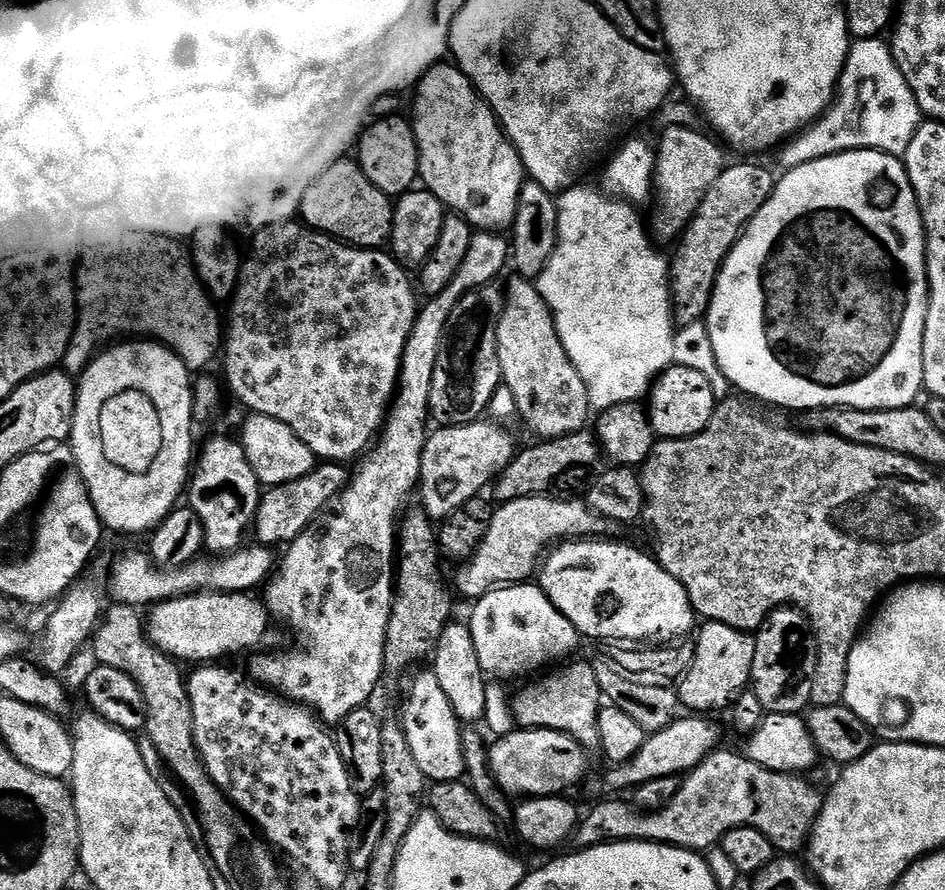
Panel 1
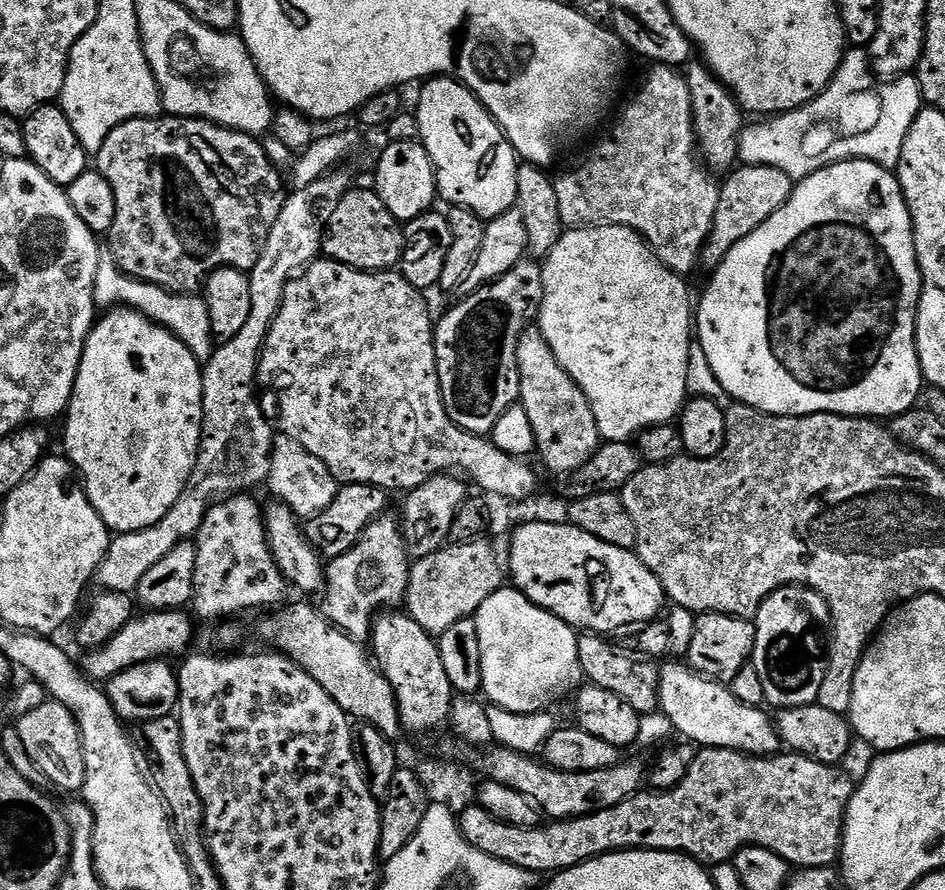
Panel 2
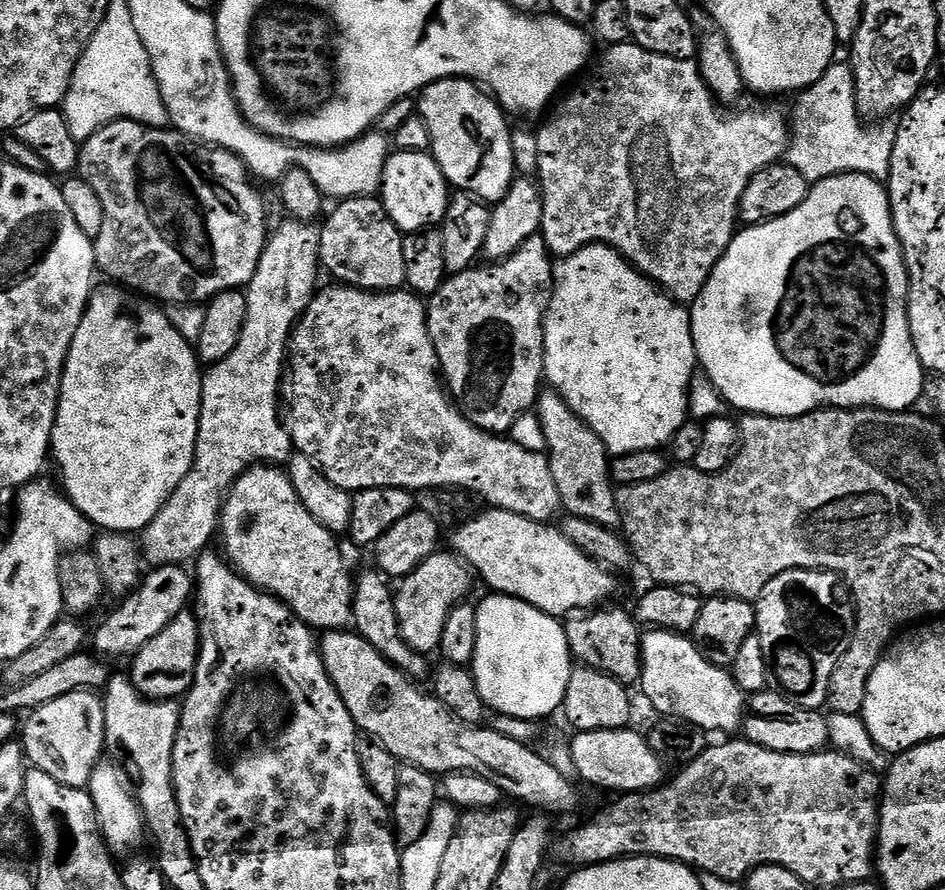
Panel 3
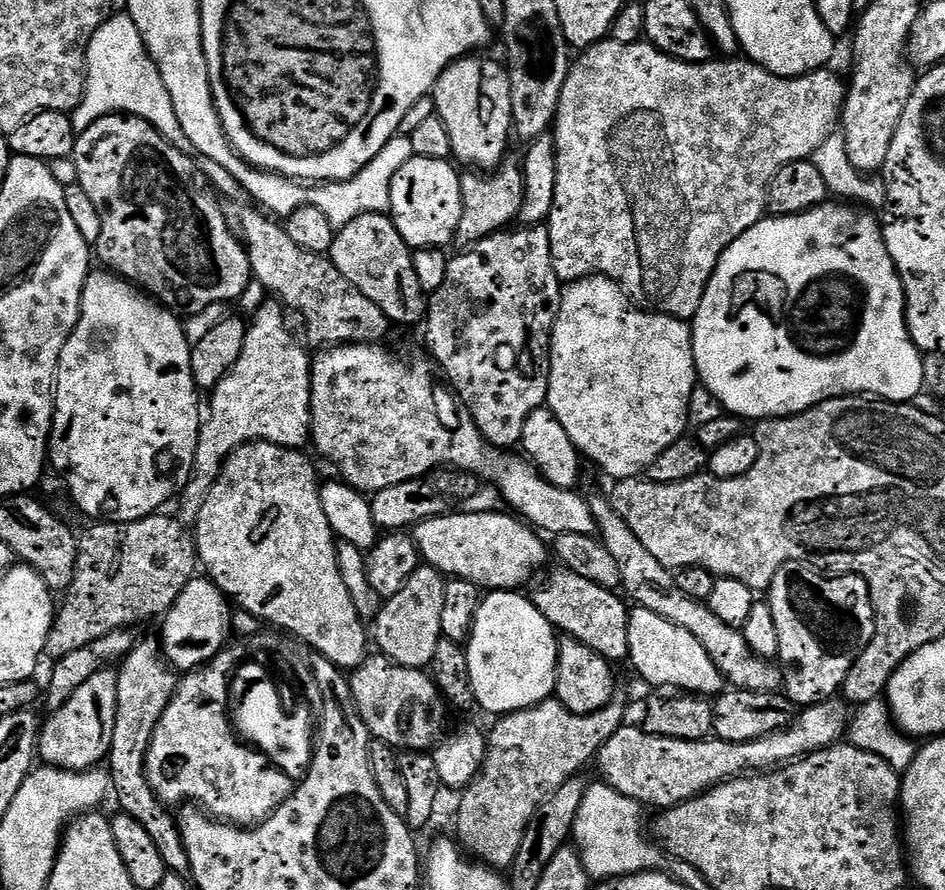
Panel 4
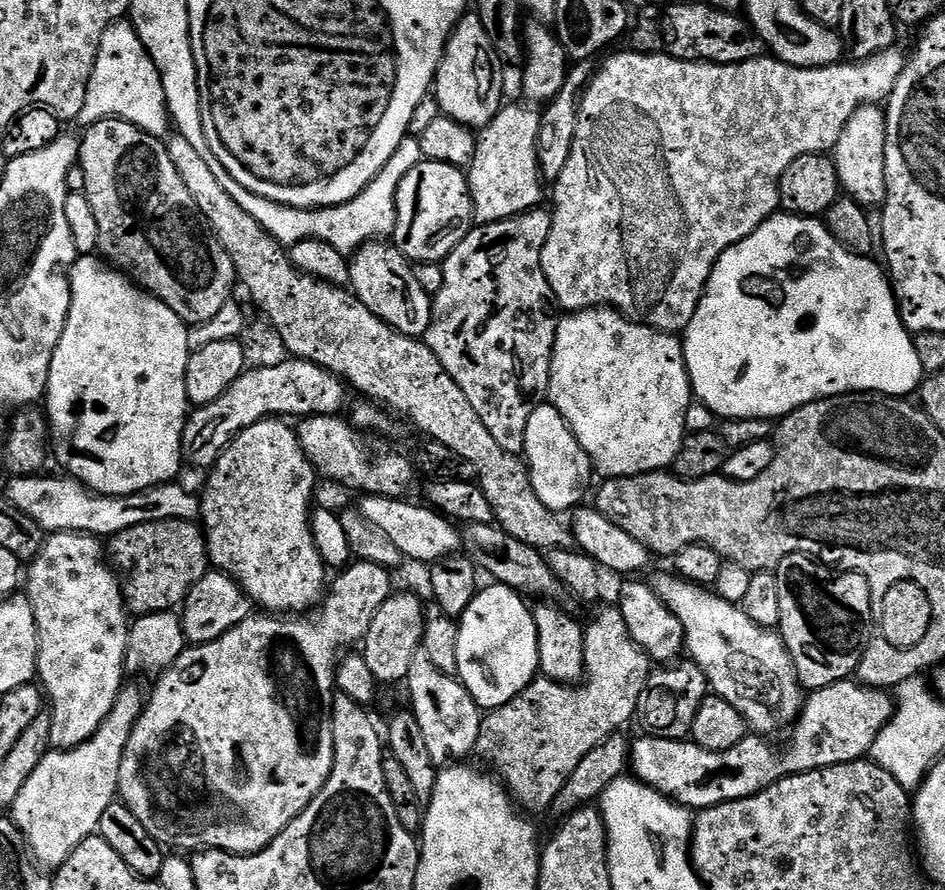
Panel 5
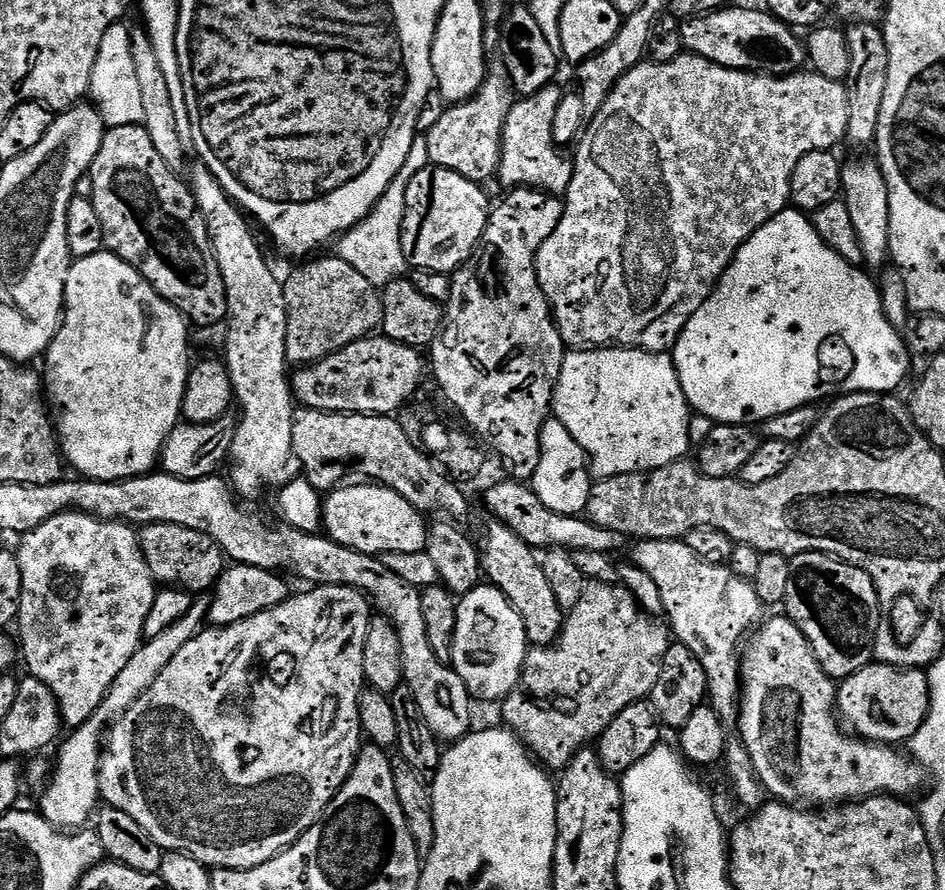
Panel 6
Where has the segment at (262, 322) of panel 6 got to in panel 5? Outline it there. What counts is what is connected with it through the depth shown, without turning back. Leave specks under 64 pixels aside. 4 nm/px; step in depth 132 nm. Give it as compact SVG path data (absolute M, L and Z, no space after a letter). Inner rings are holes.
M269 418L260 420L254 426L242 430L242 434L238 434L238 438L232 440L231 446L221 452L216 464L207 473L208 485L205 486L204 492L202 491L200 496L200 520L202 521L204 538L208 541L208 559L211 567L221 572L227 572L244 589L245 594L252 601L253 605L268 614L304 614L307 613L304 612L307 608L313 607L312 609L315 609L326 595L326 580L324 584L326 565L312 533L312 513L314 511L312 495L316 492L318 473L311 461L308 460L308 456L300 444L297 429L293 425L290 426L288 424L291 423L285 422L280 418Z

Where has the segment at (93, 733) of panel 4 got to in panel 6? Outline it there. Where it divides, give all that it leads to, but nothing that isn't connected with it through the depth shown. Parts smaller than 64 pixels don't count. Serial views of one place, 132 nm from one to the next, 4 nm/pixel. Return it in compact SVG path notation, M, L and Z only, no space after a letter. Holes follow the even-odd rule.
M73 510L70 512L63 512L54 518L50 518L46 522L42 522L42 526L38 526L33 530L33 532L23 533L22 540L24 540L24 545L22 545L21 548L18 548L20 565L22 566L22 602L20 603L20 619L18 621L18 629L20 628L20 636L18 635L18 648L22 653L22 664L24 660L25 666L28 667L28 669L26 669L27 675L38 678L38 682L46 682L46 686L50 686L50 690L54 694L54 698L60 707L60 719L63 727L68 730L75 730L84 725L84 723L95 714L98 710L98 706L102 706L106 694L112 689L112 683L118 678L118 674L122 674L122 669L126 667L126 662L130 662L130 658L134 658L134 654L138 649L140 649L140 645L145 639L144 627L146 626L146 614L150 614L150 606L154 606L154 598L158 591L158 585L156 581L152 579L152 575L148 569L148 564L144 560L144 551L140 549L140 537L137 529L131 524L125 524L118 520L99 520L96 516Z

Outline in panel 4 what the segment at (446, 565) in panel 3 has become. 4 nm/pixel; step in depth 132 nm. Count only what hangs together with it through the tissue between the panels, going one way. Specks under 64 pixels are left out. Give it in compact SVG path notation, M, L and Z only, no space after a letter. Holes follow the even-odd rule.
M421 566L406 578L406 586L398 594L387 597L376 613L370 628L370 636L378 647L379 655L392 660L398 666L427 669L434 658L434 650L441 640L442 601L444 599L445 577L437 570Z

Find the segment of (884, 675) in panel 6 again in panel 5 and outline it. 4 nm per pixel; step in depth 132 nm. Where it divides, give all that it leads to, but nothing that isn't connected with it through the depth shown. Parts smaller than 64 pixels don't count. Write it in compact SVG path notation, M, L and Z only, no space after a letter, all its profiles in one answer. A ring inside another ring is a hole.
M849 678L847 680L839 680L834 682L830 686L825 688L815 689L805 699L804 707L800 714L800 719L796 721L794 725L794 731L792 736L792 753L783 760L774 749L768 745L769 741L765 737L759 734L748 734L742 742L738 742L738 746L730 746L730 750L706 750L702 746L692 743L691 739L687 740L667 740L666 738L658 738L657 736L650 736L647 734L640 734L640 737L635 737L632 740L632 750L630 753L630 772L637 780L641 780L648 788L658 790L663 796L669 796L672 800L675 800L678 804L683 804L685 808L689 810L699 810L701 808L713 808L719 804L725 804L731 800L741 800L747 796L752 796L755 792L761 792L766 790L770 785L775 784L777 780L783 776L796 776L800 772L813 772L819 768L829 768L830 766L838 766L839 764L845 764L846 762L854 762L855 760L865 759L871 753L874 746L874 738L878 738L878 734L882 730L882 726L886 726L886 722L890 722L892 717L892 710L894 707L894 700L891 695L883 688L867 688L865 684L857 682L855 679Z

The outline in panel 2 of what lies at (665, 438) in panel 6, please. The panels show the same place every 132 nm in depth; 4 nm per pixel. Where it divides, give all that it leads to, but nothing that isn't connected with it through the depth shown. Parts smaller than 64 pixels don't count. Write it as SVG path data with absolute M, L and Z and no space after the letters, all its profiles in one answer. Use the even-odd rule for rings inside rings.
M593 224L582 228L568 228L561 235L560 241L550 250L550 254L543 257L542 286L544 297L540 303L538 327L540 333L549 343L549 348L554 352L554 358L574 378L574 382L586 394L590 402L590 410L594 410L594 422L598 422L601 441L626 440L631 441L639 437L641 432L659 424L672 424L679 417L686 401L689 399L686 370L690 350L694 343L694 296L688 293L689 281L677 272L671 272L652 252L652 247L632 228L621 224Z

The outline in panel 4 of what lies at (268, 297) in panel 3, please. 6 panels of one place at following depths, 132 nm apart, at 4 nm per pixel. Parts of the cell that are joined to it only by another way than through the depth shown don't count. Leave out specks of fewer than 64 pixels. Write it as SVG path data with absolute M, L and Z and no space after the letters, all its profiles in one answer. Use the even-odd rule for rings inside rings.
M268 298L268 301L261 306L256 312L256 317L250 320L248 324L248 333L246 334L246 346L242 346L242 354L238 357L238 362L234 362L232 370L226 374L226 378L222 378L222 382L218 382L218 386L211 389L210 396L212 396L212 409L207 409L206 419L200 425L200 437L198 438L198 450L194 454L194 466L191 468L191 478L180 492L180 512L178 511L178 518L180 522L186 526L195 525L197 515L201 512L202 504L209 496L210 490L214 486L214 482L220 477L220 472L224 468L224 463L228 461L228 456L234 450L238 450L243 444L253 444L255 440L268 440L271 444L277 444L283 448L295 448L297 450L303 449L309 443L312 434L312 360L308 356L309 349L303 343L296 344L296 336L288 329L288 320L286 317L286 309L279 300L275 298Z

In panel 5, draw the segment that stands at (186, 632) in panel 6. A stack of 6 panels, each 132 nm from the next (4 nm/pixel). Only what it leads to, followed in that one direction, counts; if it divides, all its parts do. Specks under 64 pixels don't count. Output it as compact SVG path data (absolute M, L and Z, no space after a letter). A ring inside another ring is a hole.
M121 688L114 710L85 744L67 750L49 750L38 762L38 770L26 778L26 786L22 786L11 806L10 819L20 827L41 869L63 866L72 851L99 829L102 814L117 799L124 751L138 718L144 713L145 703L146 692L142 689Z

